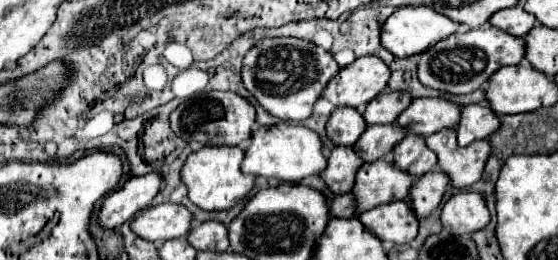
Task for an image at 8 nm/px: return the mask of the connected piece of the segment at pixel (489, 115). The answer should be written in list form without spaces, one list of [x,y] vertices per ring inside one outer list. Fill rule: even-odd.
[[[465,105],[461,111],[461,121],[457,125],[459,145],[469,145],[477,139],[487,139],[493,129],[501,127],[501,119],[487,105]]]

